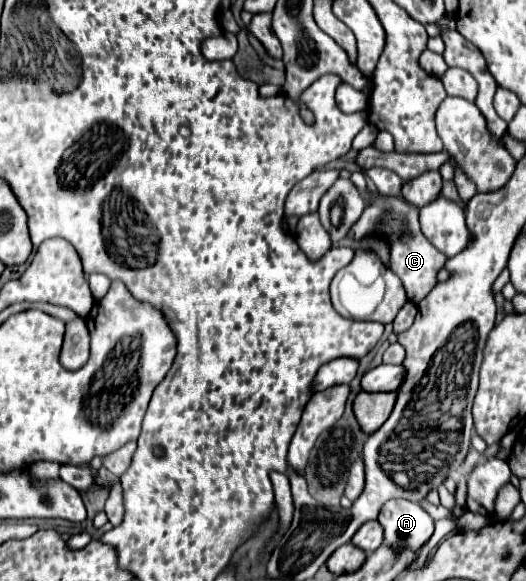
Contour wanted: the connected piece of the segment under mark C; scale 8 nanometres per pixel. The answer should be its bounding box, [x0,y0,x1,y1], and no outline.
[349,197,447,303]

